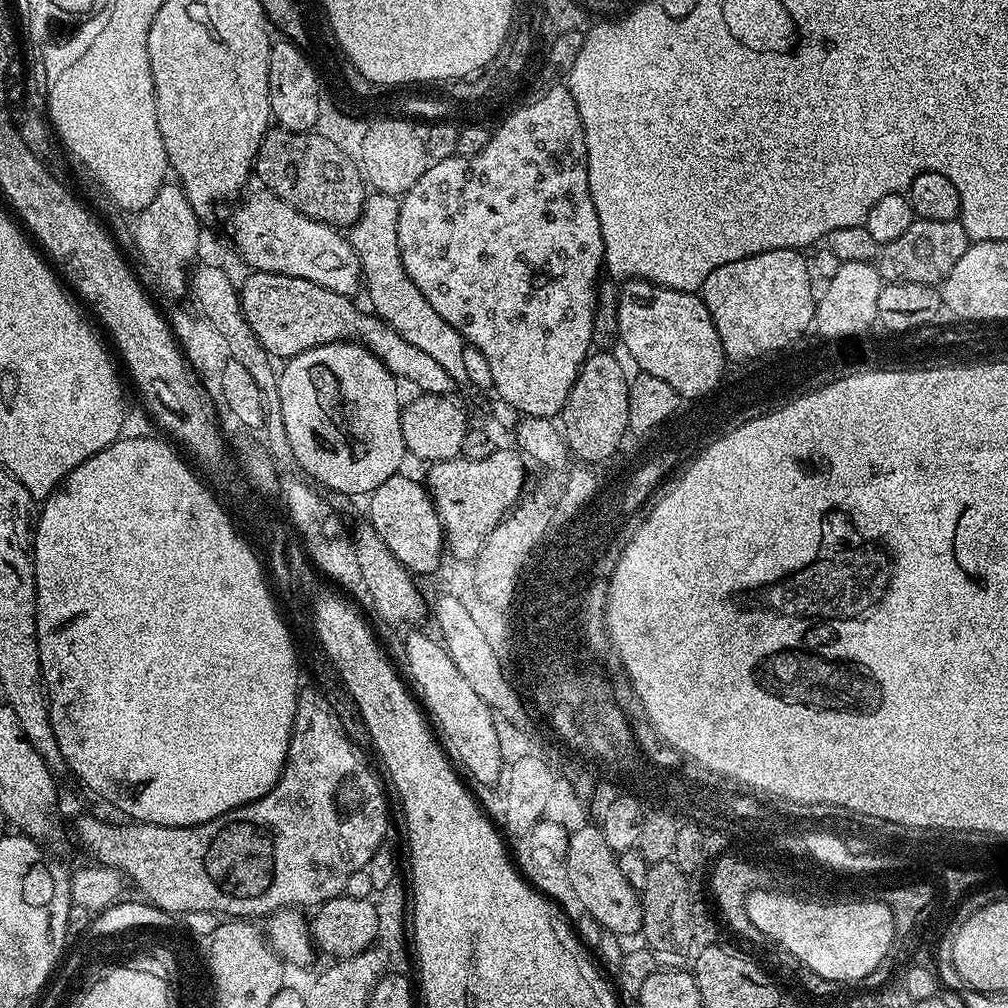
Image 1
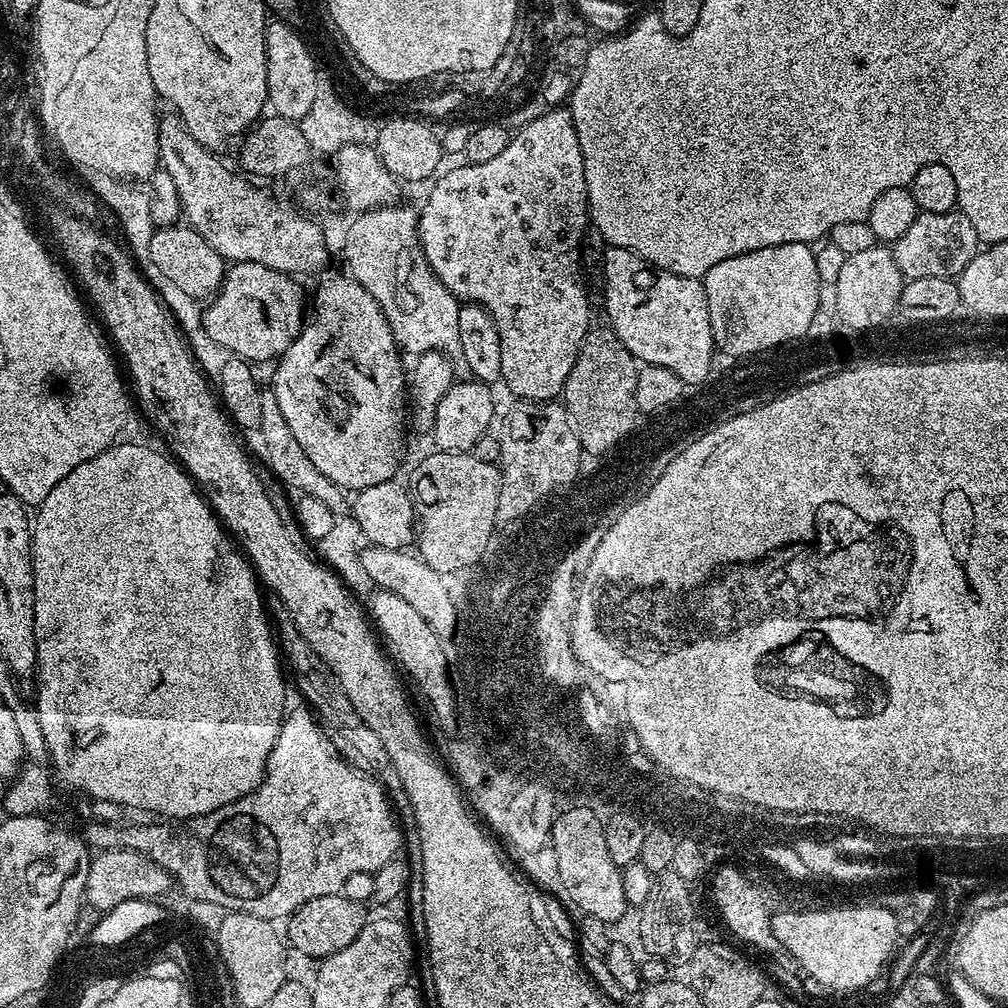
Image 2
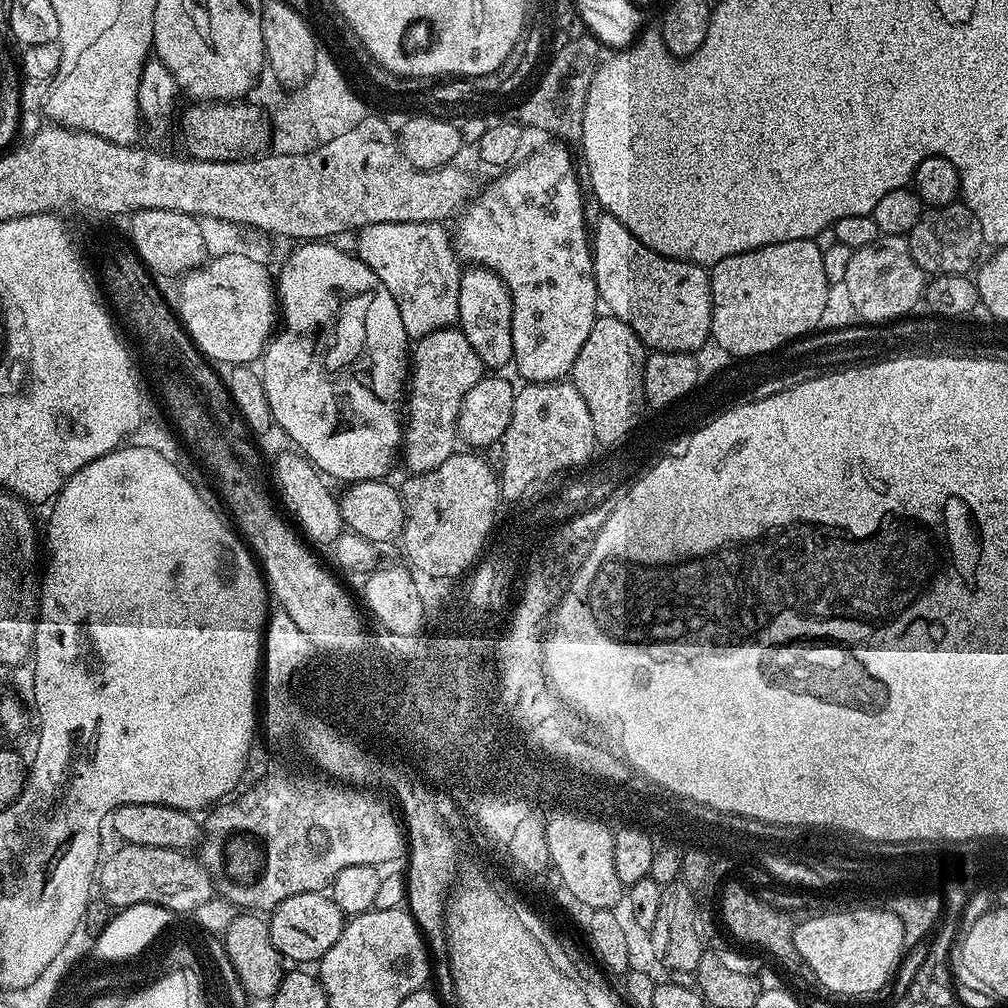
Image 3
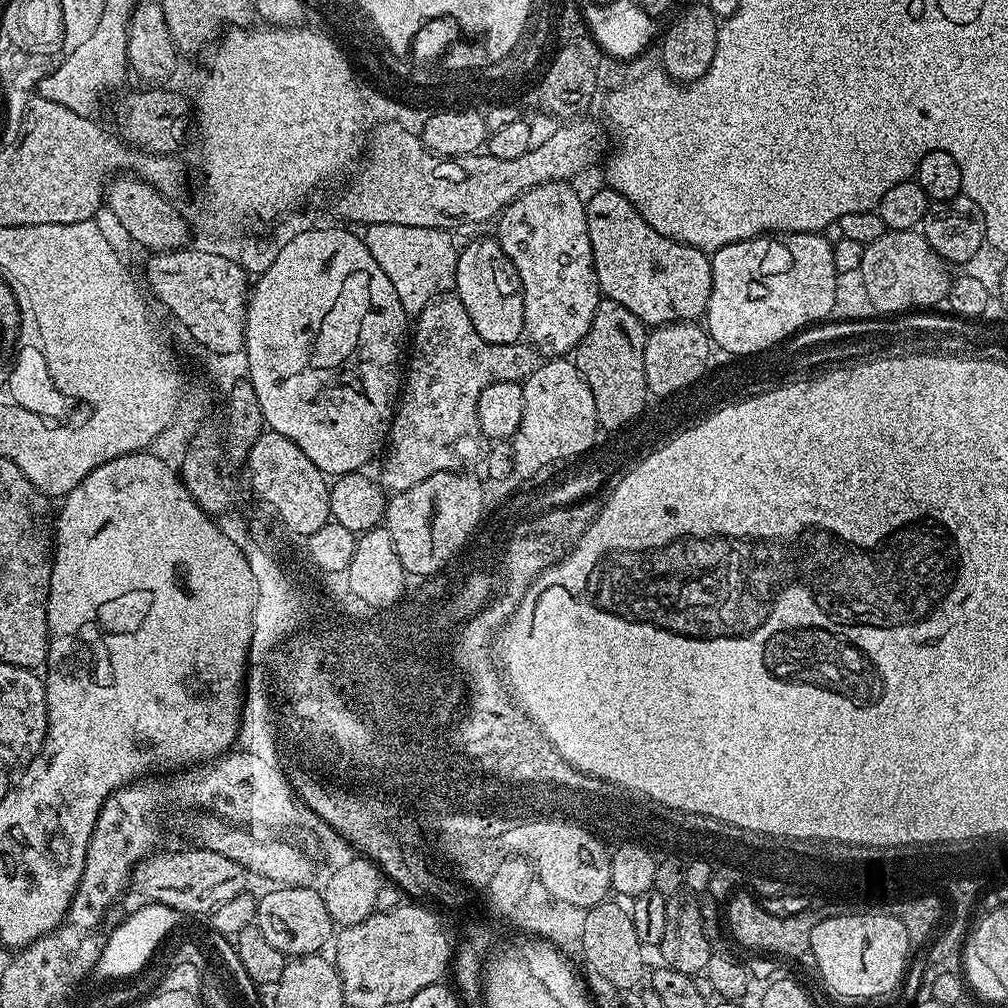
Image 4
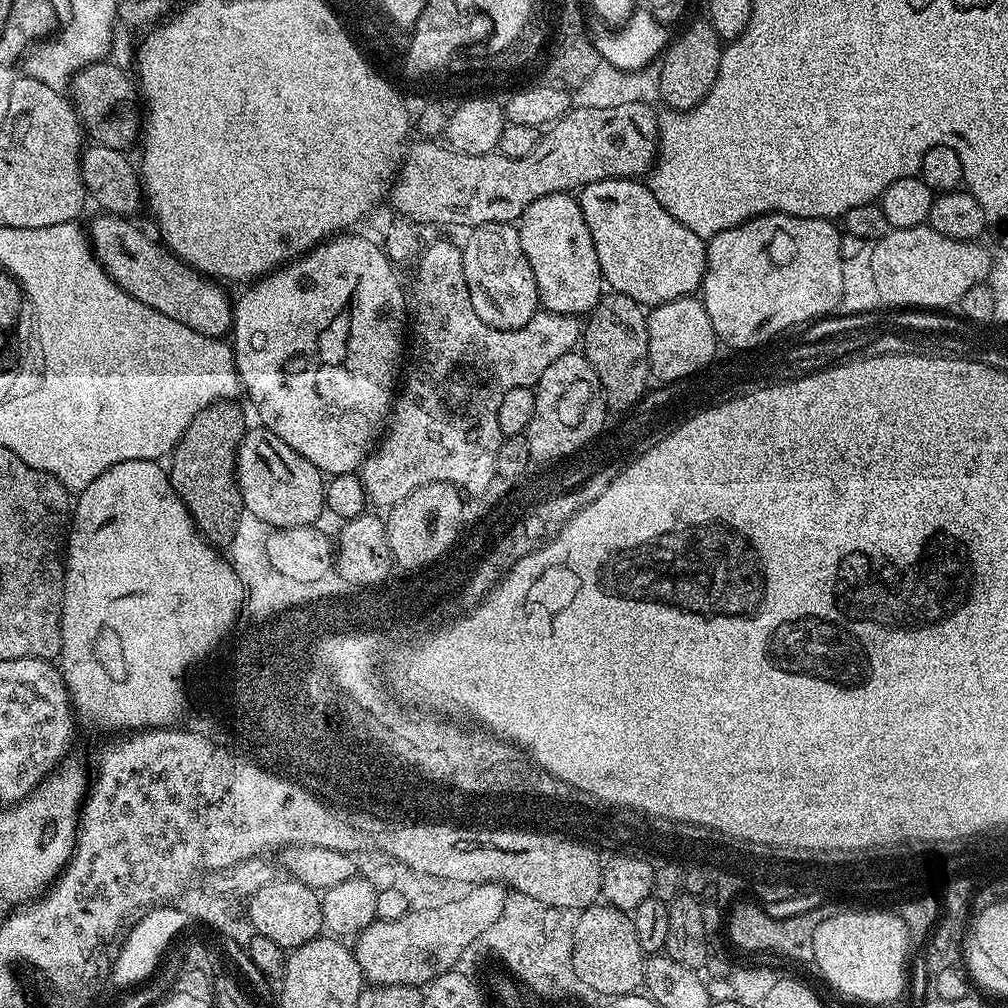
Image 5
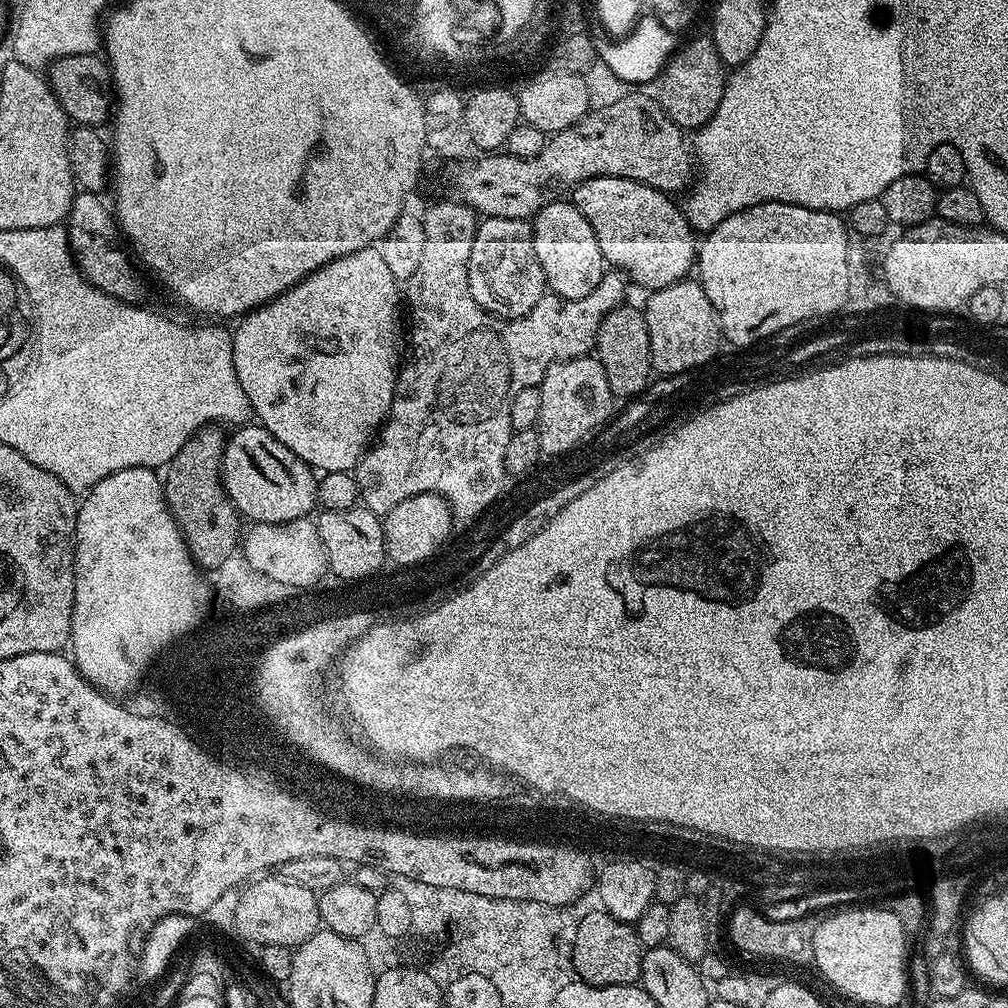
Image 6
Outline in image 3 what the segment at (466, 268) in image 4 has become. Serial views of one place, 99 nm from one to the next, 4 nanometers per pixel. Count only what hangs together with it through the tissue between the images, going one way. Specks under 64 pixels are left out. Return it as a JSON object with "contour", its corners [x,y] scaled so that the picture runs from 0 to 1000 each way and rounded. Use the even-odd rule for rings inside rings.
{"contour":[[[465,265],[457,276],[454,304],[454,324],[462,331],[462,339],[466,339],[476,352],[481,366],[500,367],[496,365],[505,364],[508,361],[508,297],[498,276],[484,266]]]}

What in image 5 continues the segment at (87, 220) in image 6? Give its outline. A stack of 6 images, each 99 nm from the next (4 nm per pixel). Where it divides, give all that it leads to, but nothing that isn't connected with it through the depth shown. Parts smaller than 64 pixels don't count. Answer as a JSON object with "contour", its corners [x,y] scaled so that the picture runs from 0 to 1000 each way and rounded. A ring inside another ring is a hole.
{"contour":[[[95,212],[85,222],[87,237],[95,258],[103,265],[103,271],[125,292],[135,294],[137,300],[157,308],[185,323],[205,333],[227,332],[230,323],[232,302],[226,299],[219,283],[209,276],[203,276],[188,263],[171,253],[154,237],[146,238],[130,221],[130,217],[114,212]]]}

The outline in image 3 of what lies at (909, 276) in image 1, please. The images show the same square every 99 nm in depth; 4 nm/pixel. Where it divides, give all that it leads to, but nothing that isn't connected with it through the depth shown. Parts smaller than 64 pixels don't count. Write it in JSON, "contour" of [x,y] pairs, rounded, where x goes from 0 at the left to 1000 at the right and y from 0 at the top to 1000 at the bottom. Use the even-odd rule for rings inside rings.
{"contour":[[[955,200],[921,206],[911,216],[907,228],[901,231],[899,237],[907,260],[911,260],[914,268],[925,274],[954,274],[963,271],[973,257],[972,246],[977,245],[974,224],[970,224],[970,216],[966,216],[960,203]]]}

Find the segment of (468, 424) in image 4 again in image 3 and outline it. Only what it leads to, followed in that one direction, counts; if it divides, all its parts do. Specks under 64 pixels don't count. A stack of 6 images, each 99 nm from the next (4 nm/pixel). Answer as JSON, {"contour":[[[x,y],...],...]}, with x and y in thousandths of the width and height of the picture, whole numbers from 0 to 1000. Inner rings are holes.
{"contour":[[[447,323],[431,327],[412,338],[407,349],[407,371],[413,377],[410,390],[410,420],[405,424],[399,456],[406,469],[426,468],[453,447],[452,412],[458,395],[481,372],[476,352],[462,339],[462,331]]]}

